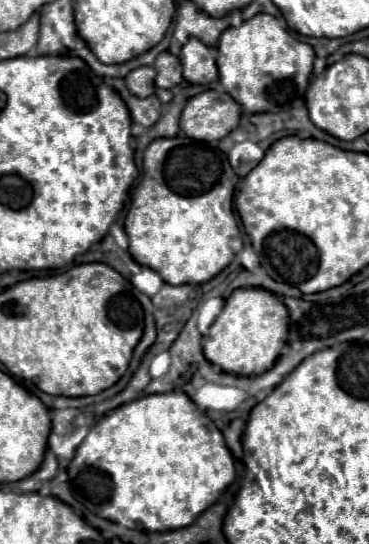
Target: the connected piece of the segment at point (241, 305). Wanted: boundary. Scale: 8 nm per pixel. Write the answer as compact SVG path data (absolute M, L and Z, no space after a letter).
M238 288L226 300L224 310L218 314L204 338L204 356L218 364L224 372L250 376L262 374L272 368L276 356L288 338L288 310L284 302L264 288Z

